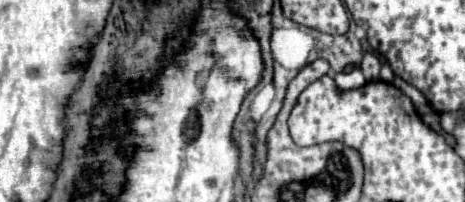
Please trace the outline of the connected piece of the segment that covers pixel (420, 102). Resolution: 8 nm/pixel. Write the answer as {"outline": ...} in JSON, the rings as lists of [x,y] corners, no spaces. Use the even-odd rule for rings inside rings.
{"outline":[[[398,76],[394,78],[394,86],[398,88],[398,90],[402,90],[410,100],[412,100],[412,104],[414,104],[414,108],[416,108],[416,112],[418,114],[426,114],[426,112],[432,112],[432,108],[428,106],[428,102],[426,102],[426,98],[414,88],[414,86],[410,86],[408,82],[404,82],[404,80],[400,80]]]}

